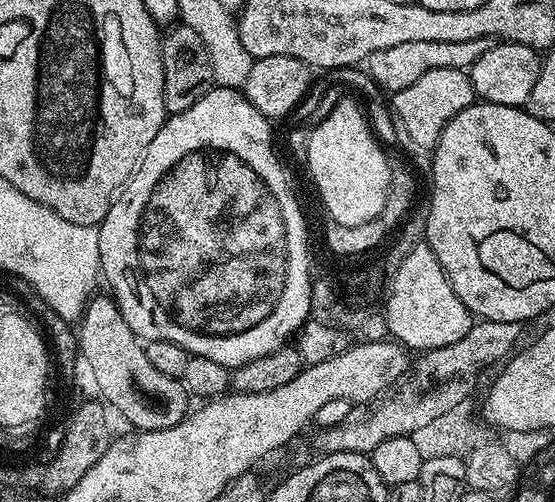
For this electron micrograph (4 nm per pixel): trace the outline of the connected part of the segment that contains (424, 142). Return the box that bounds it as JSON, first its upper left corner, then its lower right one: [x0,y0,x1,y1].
[393,68,475,150]

